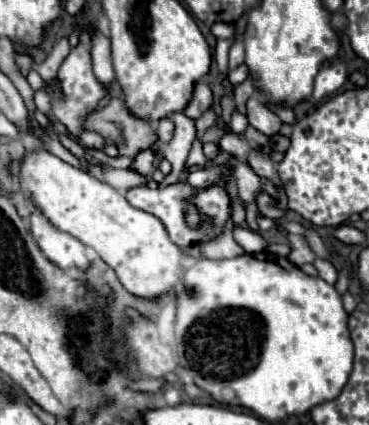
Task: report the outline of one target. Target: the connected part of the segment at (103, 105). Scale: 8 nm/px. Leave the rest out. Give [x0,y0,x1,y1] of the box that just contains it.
[83,96,157,158]

